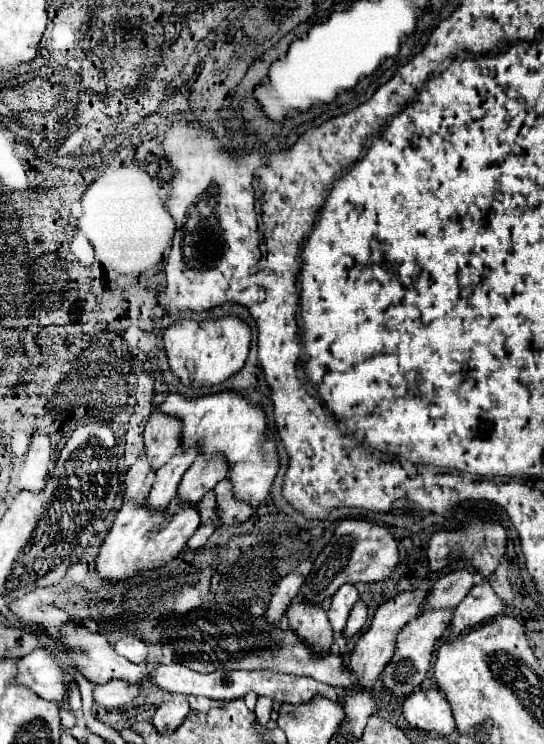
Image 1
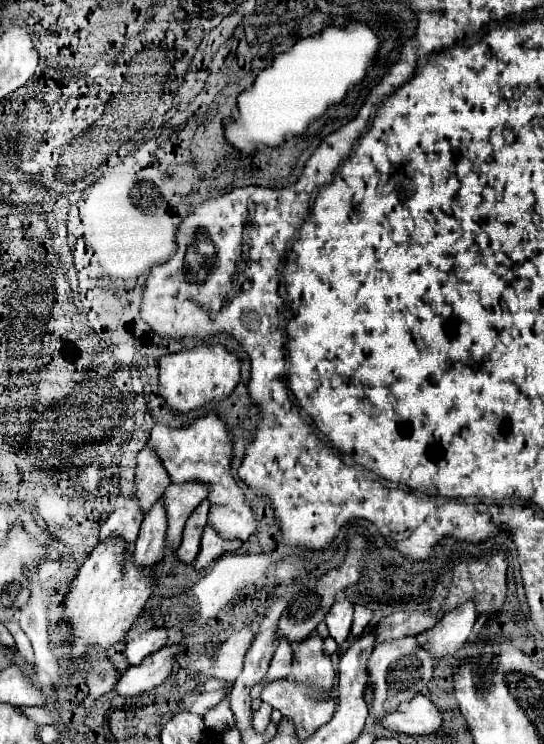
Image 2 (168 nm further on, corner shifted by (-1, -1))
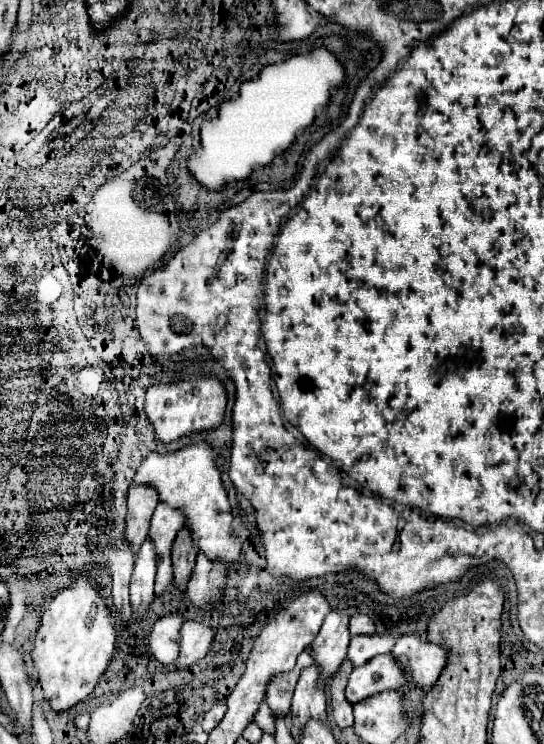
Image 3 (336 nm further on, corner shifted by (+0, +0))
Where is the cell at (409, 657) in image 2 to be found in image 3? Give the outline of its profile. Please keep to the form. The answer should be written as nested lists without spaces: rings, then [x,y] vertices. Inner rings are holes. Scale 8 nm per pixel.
[[[390,654],[376,656],[360,668],[354,668],[346,686],[346,698],[350,702],[364,700],[366,696],[384,692],[384,690],[400,690],[408,678],[400,672],[398,664]]]

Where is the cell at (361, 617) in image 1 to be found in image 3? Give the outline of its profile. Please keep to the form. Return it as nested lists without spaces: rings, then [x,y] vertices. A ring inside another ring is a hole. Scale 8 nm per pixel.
[[[356,614],[350,618],[350,632],[352,634],[376,634],[376,626],[368,616]]]

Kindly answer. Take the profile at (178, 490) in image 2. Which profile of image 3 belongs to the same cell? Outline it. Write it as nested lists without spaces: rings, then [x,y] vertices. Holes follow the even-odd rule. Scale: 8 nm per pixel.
[[[158,504],[148,538],[156,546],[156,562],[158,562],[158,572],[156,572],[156,588],[154,594],[160,596],[166,592],[166,588],[172,584],[172,562],[170,562],[170,550],[176,534],[184,528],[184,518],[182,512],[174,512],[174,508],[166,508],[166,504]]]

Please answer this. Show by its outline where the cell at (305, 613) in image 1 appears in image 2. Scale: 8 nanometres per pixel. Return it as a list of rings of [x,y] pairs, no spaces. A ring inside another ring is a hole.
[[[311,633],[305,641],[291,643],[293,649],[293,677],[297,681],[309,681],[319,685],[319,689],[331,691],[333,685],[333,663],[331,657],[323,651],[323,637]]]

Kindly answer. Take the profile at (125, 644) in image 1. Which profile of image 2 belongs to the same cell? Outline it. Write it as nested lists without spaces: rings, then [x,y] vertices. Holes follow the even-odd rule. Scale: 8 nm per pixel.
[[[149,629],[149,631],[141,633],[139,637],[127,641],[125,657],[127,657],[129,665],[139,665],[147,655],[165,647],[165,641],[167,641],[165,629]]]

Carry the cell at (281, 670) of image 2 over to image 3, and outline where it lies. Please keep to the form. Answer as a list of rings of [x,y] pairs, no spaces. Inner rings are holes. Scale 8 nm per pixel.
[[[302,652],[298,656],[298,662],[294,666],[292,672],[286,672],[286,676],[278,676],[278,680],[272,680],[270,682],[270,688],[268,688],[268,694],[266,694],[266,702],[268,706],[272,708],[272,712],[278,716],[278,718],[286,718],[288,712],[290,712],[290,704],[292,704],[292,692],[294,692],[294,686],[298,682],[298,676],[304,668],[308,668],[312,662],[312,656],[308,652]]]

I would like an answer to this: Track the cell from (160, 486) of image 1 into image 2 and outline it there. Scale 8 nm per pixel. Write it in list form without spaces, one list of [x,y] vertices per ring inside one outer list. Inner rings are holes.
[[[163,497],[147,511],[139,537],[135,541],[135,561],[139,565],[155,565],[161,561],[165,549],[165,535],[167,535],[167,513],[163,505]]]

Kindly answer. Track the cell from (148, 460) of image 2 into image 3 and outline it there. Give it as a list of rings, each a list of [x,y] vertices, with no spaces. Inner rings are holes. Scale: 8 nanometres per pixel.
[[[130,486],[124,540],[130,544],[134,554],[138,554],[140,546],[148,538],[148,528],[150,528],[150,520],[152,520],[156,504],[158,504],[158,494],[154,488]]]

